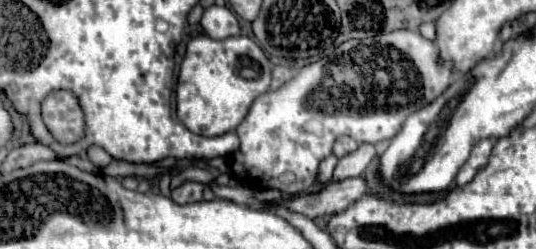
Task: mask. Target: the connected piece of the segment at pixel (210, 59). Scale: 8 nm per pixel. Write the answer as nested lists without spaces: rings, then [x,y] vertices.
[[[196,36],[186,46],[176,86],[176,116],[194,134],[222,136],[244,120],[256,96],[270,90],[272,64],[246,36],[212,40]]]

